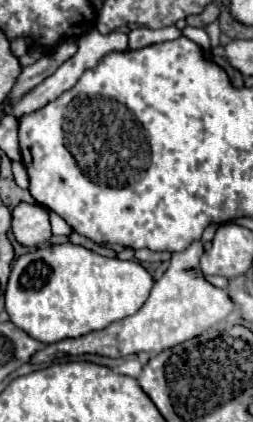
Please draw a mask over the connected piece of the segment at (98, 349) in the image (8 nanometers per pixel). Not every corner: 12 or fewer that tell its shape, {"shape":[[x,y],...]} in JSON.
{"shape":[[203,243],[173,253],[145,305],[37,351],[157,355],[221,323],[233,301],[199,271]]}

